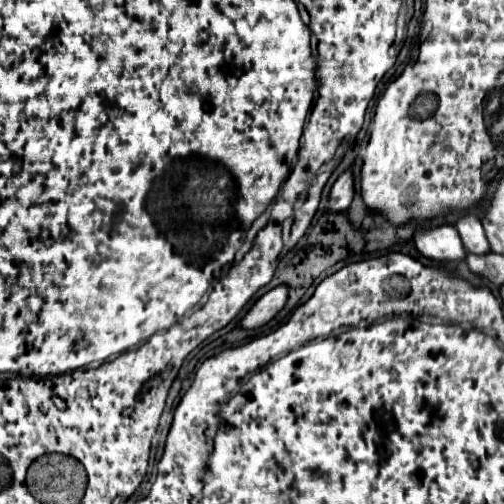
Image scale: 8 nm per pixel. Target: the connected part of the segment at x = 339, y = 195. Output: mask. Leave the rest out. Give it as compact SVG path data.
M347 169L339 175L339 179L335 181L333 189L331 189L331 195L329 195L329 205L327 209L333 211L333 213L339 213L339 211L347 211L347 207L351 205L353 201L353 193L355 193L355 187L353 187L353 171Z

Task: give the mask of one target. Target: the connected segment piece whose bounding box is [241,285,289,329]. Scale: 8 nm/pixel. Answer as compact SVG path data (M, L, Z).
M277 285L277 287L273 287L271 291L267 291L267 293L249 309L249 313L243 317L241 325L243 325L245 329L255 329L255 327L265 325L271 317L275 317L275 315L283 309L287 297L289 297L289 287L287 287L287 285Z

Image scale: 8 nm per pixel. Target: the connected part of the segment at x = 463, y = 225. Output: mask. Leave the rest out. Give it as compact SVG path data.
M471 213L461 215L457 219L457 223L455 223L455 229L457 229L457 233L459 233L459 237L461 237L467 251L471 251L471 253L487 253L491 249L487 239L485 239L481 221L475 215L471 215Z

